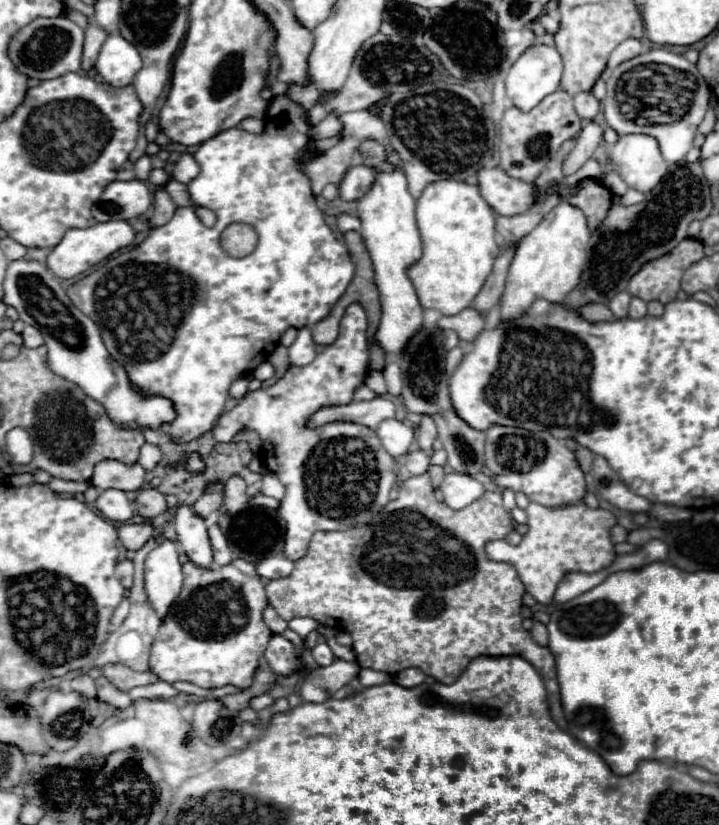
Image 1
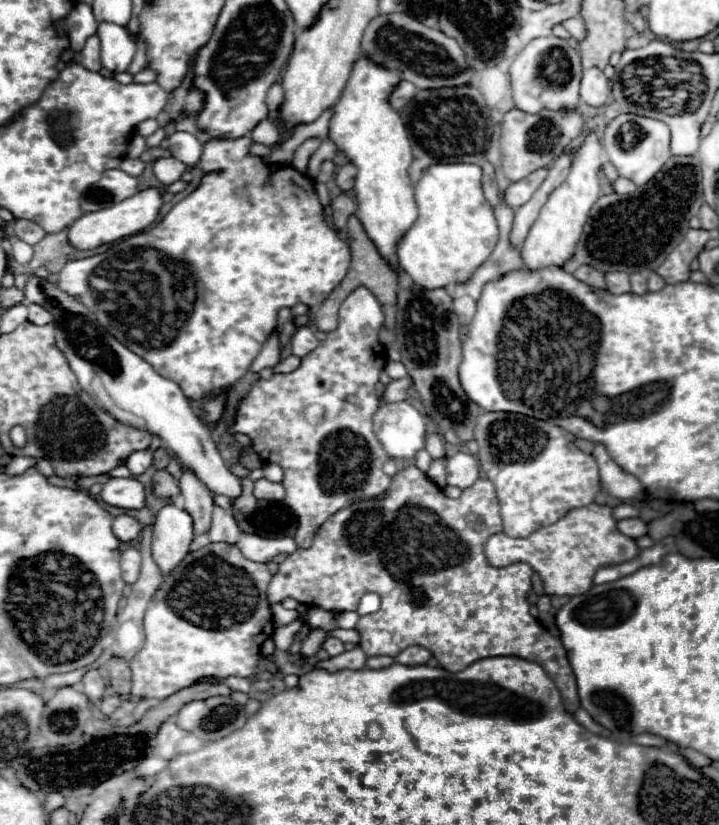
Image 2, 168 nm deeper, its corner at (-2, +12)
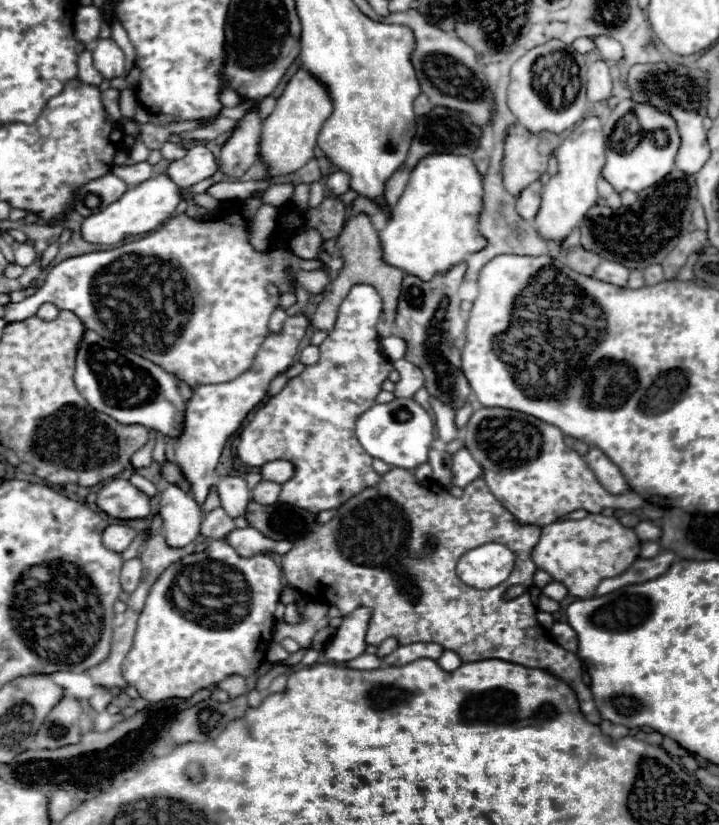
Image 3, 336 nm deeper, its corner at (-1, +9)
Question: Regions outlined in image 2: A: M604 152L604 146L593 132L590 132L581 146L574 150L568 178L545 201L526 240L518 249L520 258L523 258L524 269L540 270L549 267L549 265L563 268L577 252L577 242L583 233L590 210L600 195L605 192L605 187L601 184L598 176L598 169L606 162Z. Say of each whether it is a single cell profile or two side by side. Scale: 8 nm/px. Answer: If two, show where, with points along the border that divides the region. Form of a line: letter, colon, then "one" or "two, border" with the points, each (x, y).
A: one

